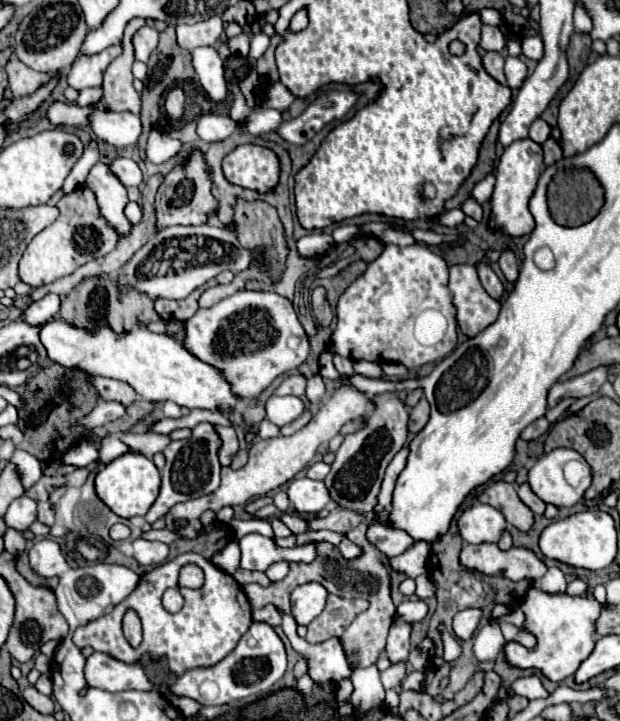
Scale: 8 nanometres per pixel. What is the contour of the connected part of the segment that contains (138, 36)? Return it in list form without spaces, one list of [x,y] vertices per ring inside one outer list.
[[[145,25],[133,35],[133,47],[135,47],[135,59],[137,61],[147,61],[149,55],[157,47],[159,33],[153,27]]]

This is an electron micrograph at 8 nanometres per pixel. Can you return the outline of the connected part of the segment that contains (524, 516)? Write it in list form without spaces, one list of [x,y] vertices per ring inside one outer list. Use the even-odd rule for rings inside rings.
[[[497,481],[493,485],[489,485],[481,495],[479,495],[481,503],[487,503],[495,509],[499,509],[507,523],[517,527],[519,531],[529,531],[535,523],[535,515],[533,511],[517,497],[517,491],[511,483],[505,481]]]

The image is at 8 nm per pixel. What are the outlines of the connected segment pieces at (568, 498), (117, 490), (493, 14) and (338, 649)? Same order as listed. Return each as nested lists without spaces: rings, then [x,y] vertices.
[[[553,449],[535,461],[529,469],[529,485],[539,499],[555,507],[573,507],[583,499],[589,479],[581,481],[579,487],[571,487],[563,477],[563,465],[573,459],[583,461],[583,457],[573,449]]]
[[[125,453],[111,463],[107,463],[95,477],[95,491],[99,499],[119,517],[133,517],[133,515],[145,515],[147,509],[153,505],[153,501],[159,495],[161,477],[151,459],[147,459],[141,453]]]
[[[487,7],[487,9],[483,9],[481,11],[481,21],[485,23],[485,25],[503,25],[503,17],[501,17],[501,13],[497,11],[497,9],[491,9],[491,7]]]
[[[283,613],[283,631],[289,637],[293,649],[307,661],[309,669],[307,675],[317,683],[317,685],[327,685],[327,683],[337,683],[341,679],[351,677],[351,665],[347,661],[347,655],[343,651],[343,645],[337,637],[331,637],[323,643],[307,643],[301,639],[295,631],[297,623],[293,615]]]

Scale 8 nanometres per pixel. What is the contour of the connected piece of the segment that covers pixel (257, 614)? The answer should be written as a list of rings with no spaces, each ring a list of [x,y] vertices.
[[[265,605],[257,611],[253,611],[255,621],[269,621],[269,625],[279,627],[281,625],[281,611],[275,605]]]

